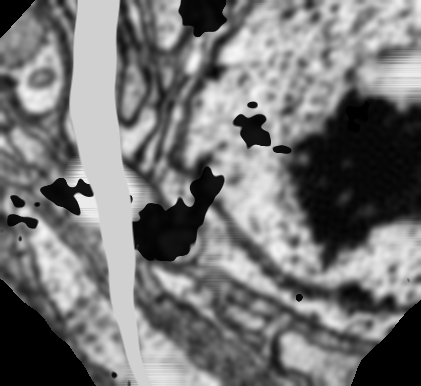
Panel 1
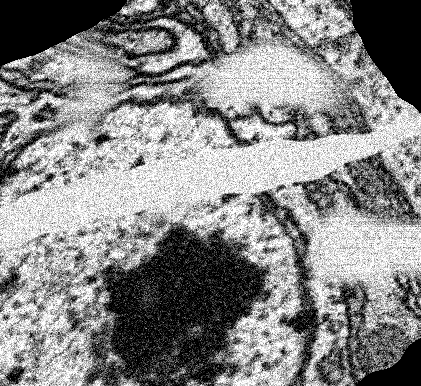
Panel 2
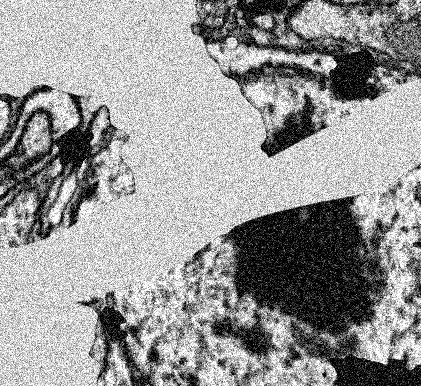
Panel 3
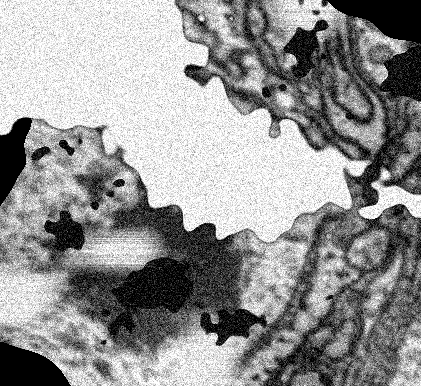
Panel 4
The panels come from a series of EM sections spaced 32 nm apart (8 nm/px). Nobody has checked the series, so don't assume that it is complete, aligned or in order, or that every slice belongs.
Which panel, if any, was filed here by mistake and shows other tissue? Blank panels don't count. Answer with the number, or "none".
none

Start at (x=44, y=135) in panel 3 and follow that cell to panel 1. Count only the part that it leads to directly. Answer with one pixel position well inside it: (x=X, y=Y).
(x=135, y=87)

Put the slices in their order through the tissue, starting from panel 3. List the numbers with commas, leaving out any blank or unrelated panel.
3, 1, 4, 2

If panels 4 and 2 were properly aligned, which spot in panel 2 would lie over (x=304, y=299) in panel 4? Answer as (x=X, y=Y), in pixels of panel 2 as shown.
(x=294, y=219)

